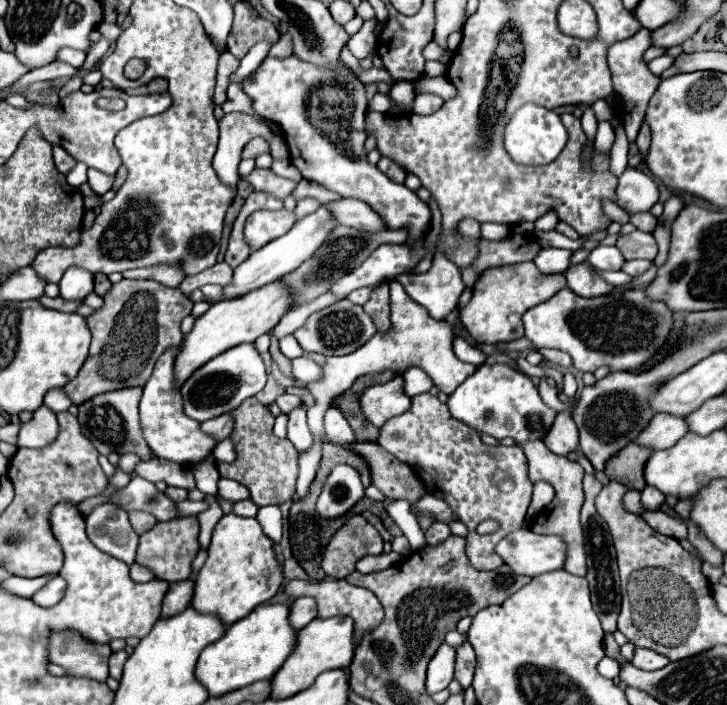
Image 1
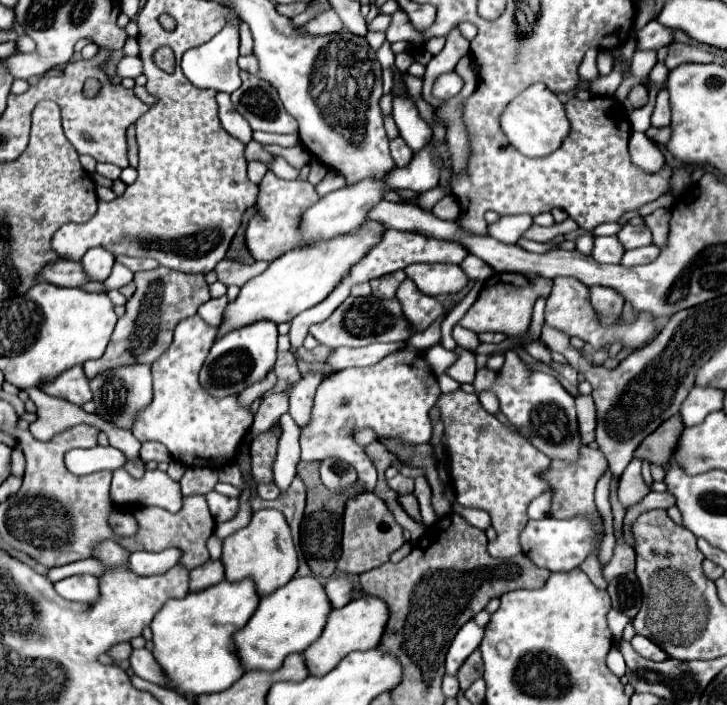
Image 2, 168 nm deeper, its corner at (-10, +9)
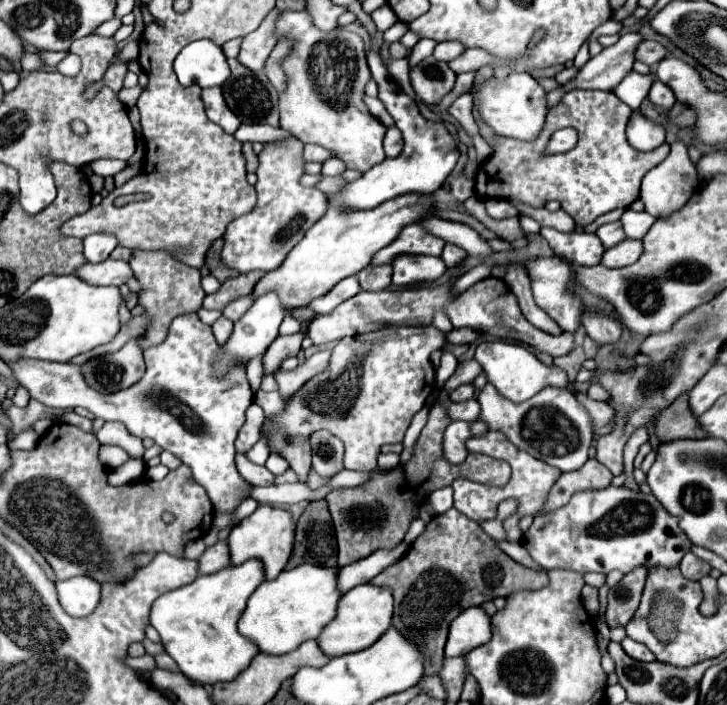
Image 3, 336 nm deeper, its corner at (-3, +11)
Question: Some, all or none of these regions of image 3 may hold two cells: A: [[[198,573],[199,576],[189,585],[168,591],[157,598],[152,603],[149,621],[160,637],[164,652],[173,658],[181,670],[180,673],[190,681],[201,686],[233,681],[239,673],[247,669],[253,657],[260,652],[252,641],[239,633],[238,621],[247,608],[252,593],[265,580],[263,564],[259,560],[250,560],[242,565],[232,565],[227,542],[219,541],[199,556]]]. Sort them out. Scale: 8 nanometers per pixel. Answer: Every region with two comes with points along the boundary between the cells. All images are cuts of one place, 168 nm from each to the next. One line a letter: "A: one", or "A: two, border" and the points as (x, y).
A: two, border (231, 565), (229, 564), (217, 572), (199, 575)

